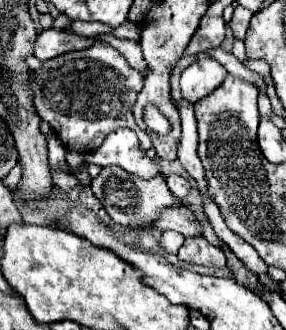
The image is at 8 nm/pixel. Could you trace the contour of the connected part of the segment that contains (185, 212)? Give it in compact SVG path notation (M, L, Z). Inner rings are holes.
M178 206L178 208L170 208L170 210L162 210L160 218L154 224L158 230L176 230L180 232L184 238L190 236L202 236L202 226L200 220L192 214L190 208L186 206Z

